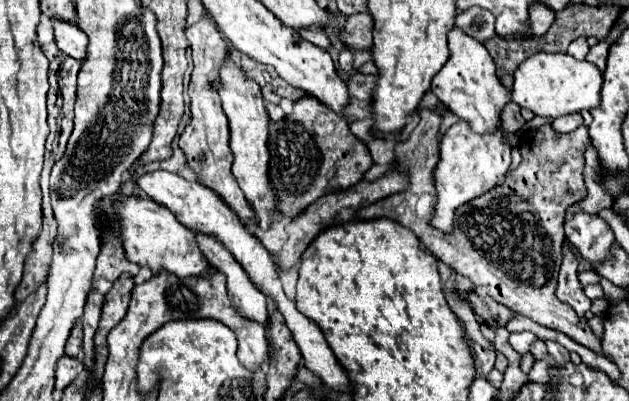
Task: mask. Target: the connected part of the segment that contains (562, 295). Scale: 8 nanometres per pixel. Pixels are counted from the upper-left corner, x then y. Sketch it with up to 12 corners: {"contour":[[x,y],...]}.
{"contour":[[563,248],[557,298],[579,316],[591,308],[577,278],[575,252]]}

